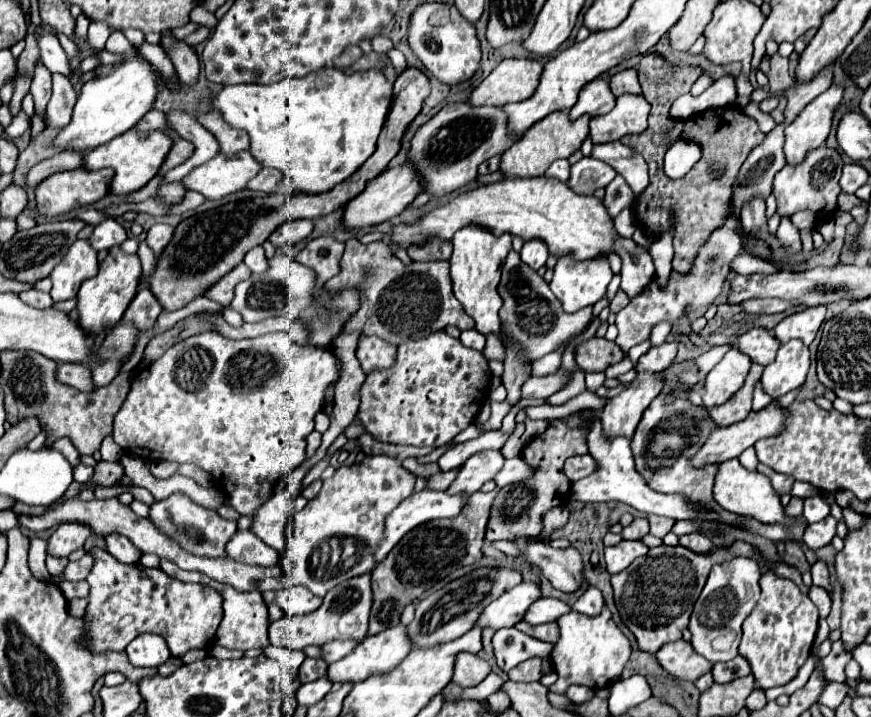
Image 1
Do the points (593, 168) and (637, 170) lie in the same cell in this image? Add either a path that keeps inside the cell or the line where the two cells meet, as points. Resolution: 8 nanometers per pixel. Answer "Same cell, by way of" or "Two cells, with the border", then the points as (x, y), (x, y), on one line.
Two cells, with the border (590, 156), (608, 163), (618, 174)

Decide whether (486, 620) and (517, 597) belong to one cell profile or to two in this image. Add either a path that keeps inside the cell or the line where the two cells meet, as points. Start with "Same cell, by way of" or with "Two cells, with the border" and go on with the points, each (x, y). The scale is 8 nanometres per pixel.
Same cell, by way of (503, 615)

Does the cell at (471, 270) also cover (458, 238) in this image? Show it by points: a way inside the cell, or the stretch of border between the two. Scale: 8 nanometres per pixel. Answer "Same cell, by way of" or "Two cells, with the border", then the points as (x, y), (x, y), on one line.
Same cell, by way of (474, 264)

